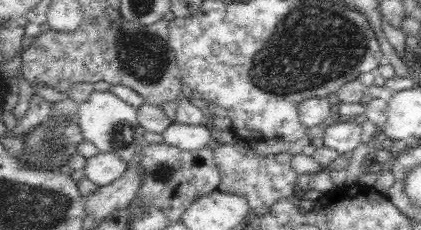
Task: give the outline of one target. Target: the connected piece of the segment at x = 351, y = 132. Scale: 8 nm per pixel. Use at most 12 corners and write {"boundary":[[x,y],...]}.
{"boundary":[[358,120],[337,121],[323,133],[324,147],[348,156],[362,143]]}

